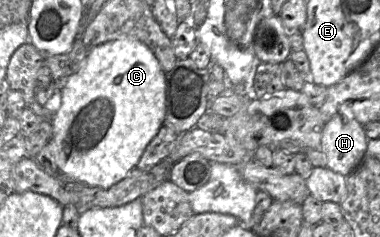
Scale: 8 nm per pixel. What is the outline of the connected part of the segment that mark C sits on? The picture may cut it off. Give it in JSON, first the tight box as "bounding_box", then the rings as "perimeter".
{"bounding_box":[52,37,166,189],"perimeter":[[[125,37],[88,51],[79,70],[61,91],[60,108],[52,120],[54,156],[60,174],[92,187],[108,189],[136,168],[147,145],[163,125],[166,114],[165,73],[152,50],[143,42]]]}

